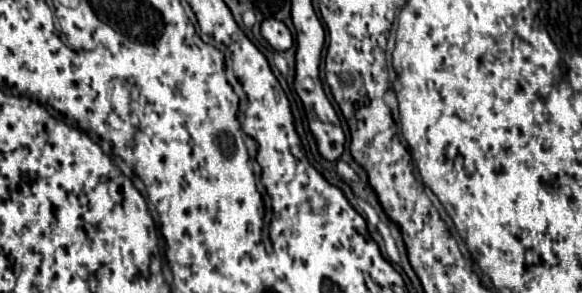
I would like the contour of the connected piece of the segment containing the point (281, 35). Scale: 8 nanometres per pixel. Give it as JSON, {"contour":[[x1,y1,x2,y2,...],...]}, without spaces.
{"contour":[[265,19,261,23,261,35,273,49,279,49,279,51,285,51,293,45,291,31,277,19]]}

